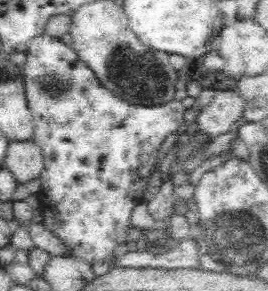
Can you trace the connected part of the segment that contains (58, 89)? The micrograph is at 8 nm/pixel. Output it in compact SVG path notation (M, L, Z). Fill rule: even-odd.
M43 34L29 40L27 48L25 48L26 62L21 67L21 80L25 88L26 100L30 113L34 122L34 133L32 141L42 152L44 158L44 170L41 171L39 180L41 181L40 191L38 196L38 207L41 214L44 216L42 223L52 234L55 234L59 239L66 242L72 248L72 256L87 260L94 264L103 263L103 260L113 254L117 245L126 243L128 236L127 230L132 228L131 210L143 200L143 191L147 188L147 182L151 178L151 172L154 171L155 162L157 162L157 154L159 148L163 144L163 140L171 133L176 132L179 126L183 123L183 112L186 108L177 99L163 105L143 106L131 105L128 101L123 101L121 98L113 95L101 81L95 76L92 68L80 59L76 53L76 49L72 46L67 46L61 39Z

